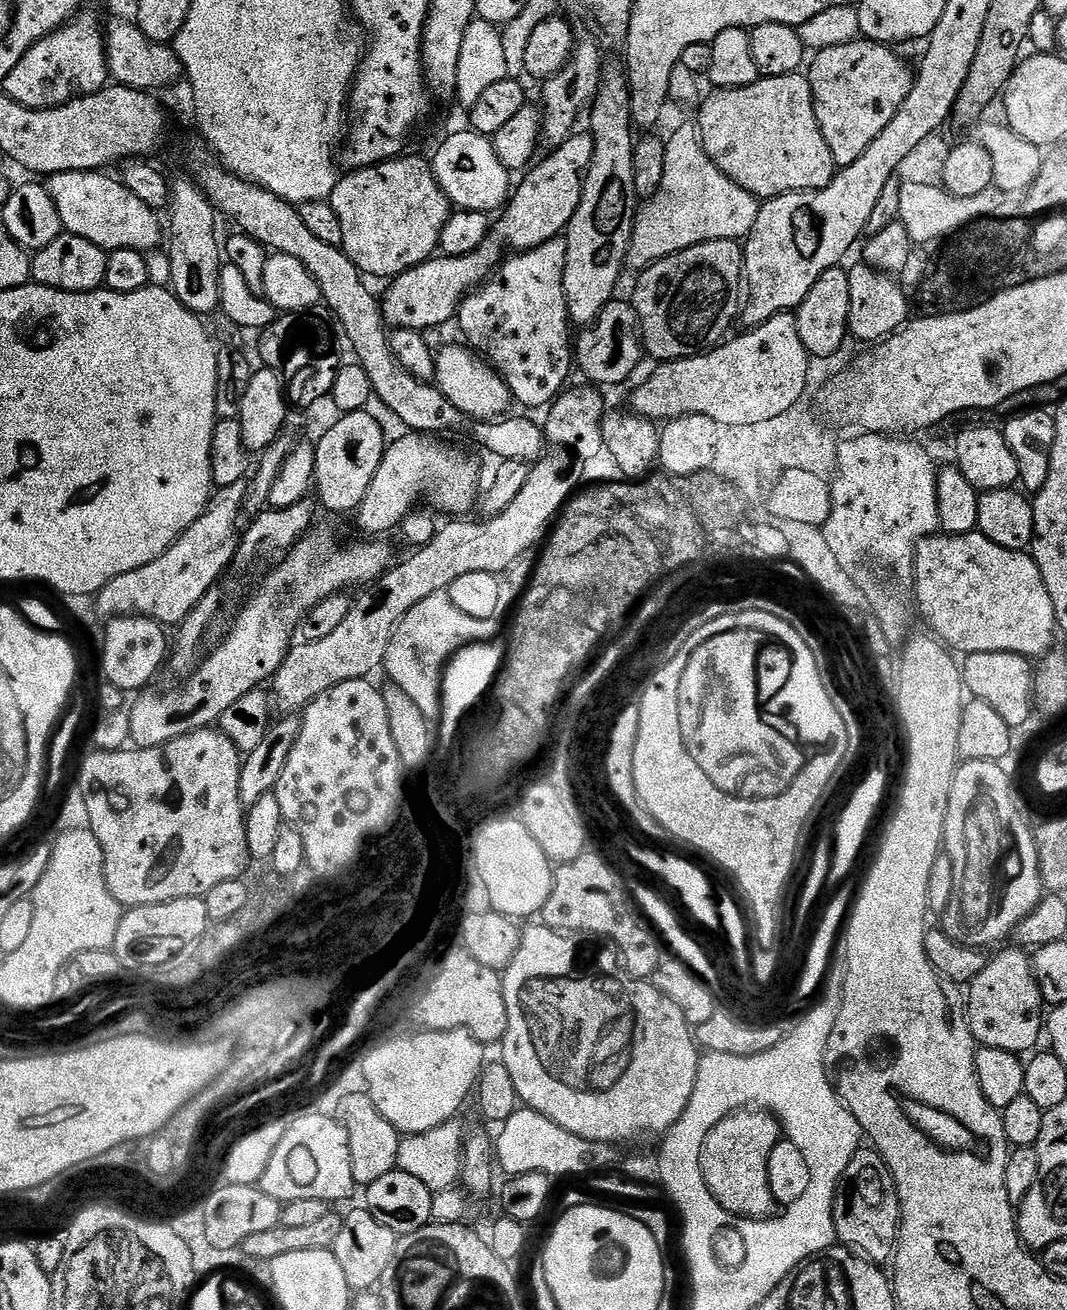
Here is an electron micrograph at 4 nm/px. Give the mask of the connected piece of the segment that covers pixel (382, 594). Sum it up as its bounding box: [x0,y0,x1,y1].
[272,386,606,714]

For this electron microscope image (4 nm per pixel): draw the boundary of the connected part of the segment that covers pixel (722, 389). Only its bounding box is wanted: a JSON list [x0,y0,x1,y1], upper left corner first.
[631,312,810,426]

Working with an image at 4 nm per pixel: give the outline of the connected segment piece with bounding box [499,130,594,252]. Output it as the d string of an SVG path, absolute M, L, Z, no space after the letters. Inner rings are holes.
M573 131L571 136L555 145L545 160L537 159L523 173L520 185L515 185L500 216L500 236L516 252L529 252L557 239L567 229L574 210L578 210L584 173L590 166L594 150L591 131ZM540 160L540 161L539 161Z

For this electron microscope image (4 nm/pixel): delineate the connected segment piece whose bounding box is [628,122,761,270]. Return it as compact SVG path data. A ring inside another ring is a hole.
M687 122L674 138L665 143L666 170L662 174L662 186L652 197L643 201L632 228L632 244L628 248L628 260L643 270L656 260L673 256L676 252L702 242L715 240L743 241L758 218L761 201L751 196L742 186L735 184L706 154L700 145L697 125Z

